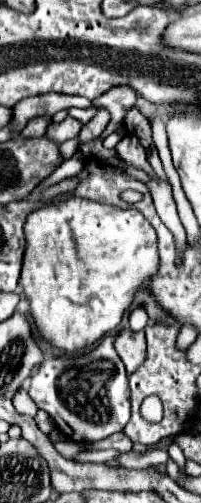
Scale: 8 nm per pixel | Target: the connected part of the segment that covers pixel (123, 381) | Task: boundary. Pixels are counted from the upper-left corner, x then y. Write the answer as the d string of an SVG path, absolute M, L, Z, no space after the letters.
M104 336L92 350L84 354L74 356L56 356L50 360L44 360L40 364L40 370L32 374L30 384L30 398L36 402L36 406L50 414L50 418L56 422L62 434L66 434L70 440L80 444L90 444L96 440L104 440L114 432L120 432L128 420L130 420L130 388L128 388L128 376L124 374L124 364L120 356L114 350L114 342L110 336Z

